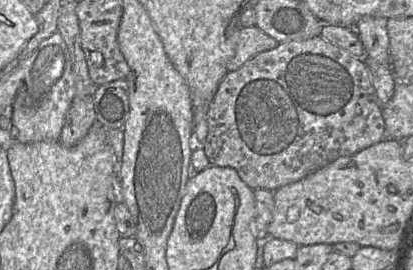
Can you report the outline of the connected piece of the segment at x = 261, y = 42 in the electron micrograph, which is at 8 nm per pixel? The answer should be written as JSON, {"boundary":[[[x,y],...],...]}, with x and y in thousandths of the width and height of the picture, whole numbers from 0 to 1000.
{"boundary":[[[622,96],[574,115],[569,200],[550,237],[552,267],[576,259],[617,204],[663,181],[676,159]]]}

